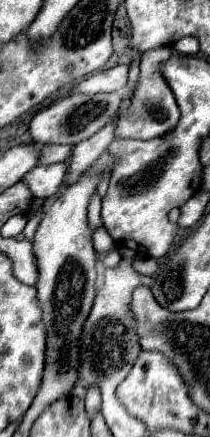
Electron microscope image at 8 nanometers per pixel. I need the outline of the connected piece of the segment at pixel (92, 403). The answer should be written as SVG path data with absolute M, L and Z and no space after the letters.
M88 388L88 394L86 394L84 402L86 402L86 412L92 418L100 410L100 390L98 388Z

